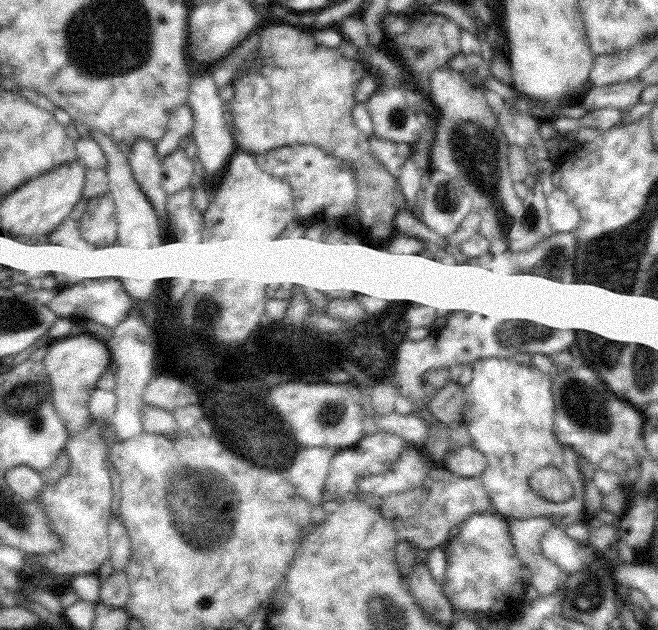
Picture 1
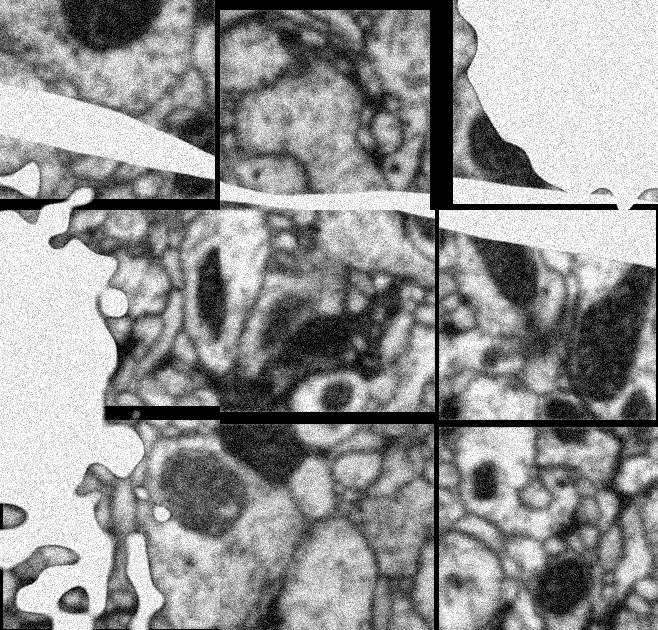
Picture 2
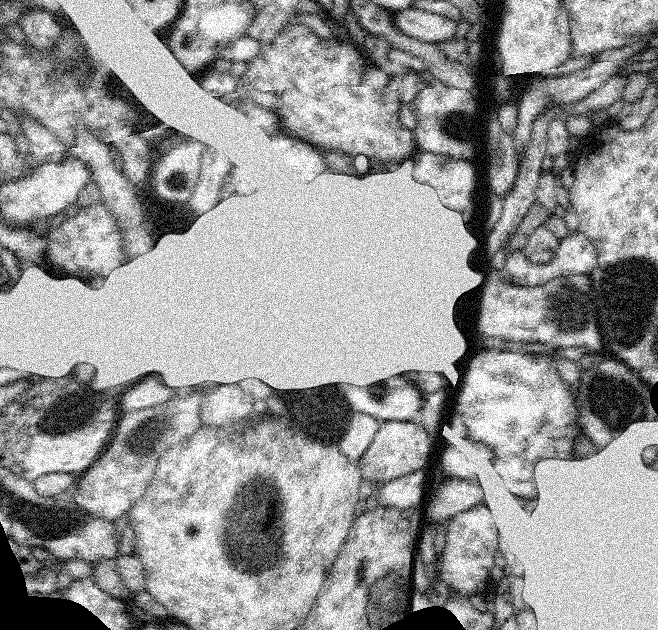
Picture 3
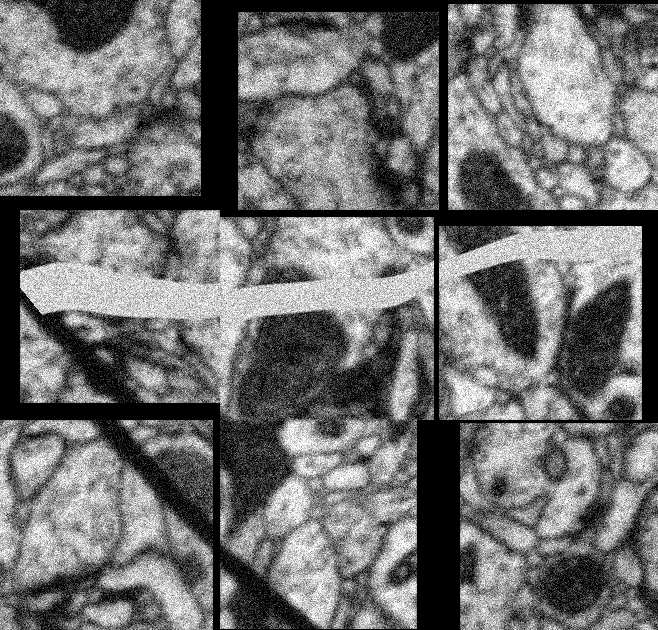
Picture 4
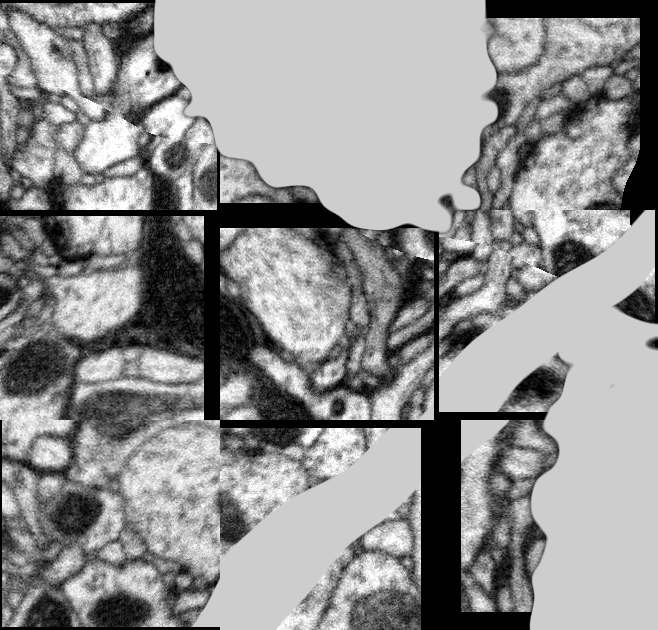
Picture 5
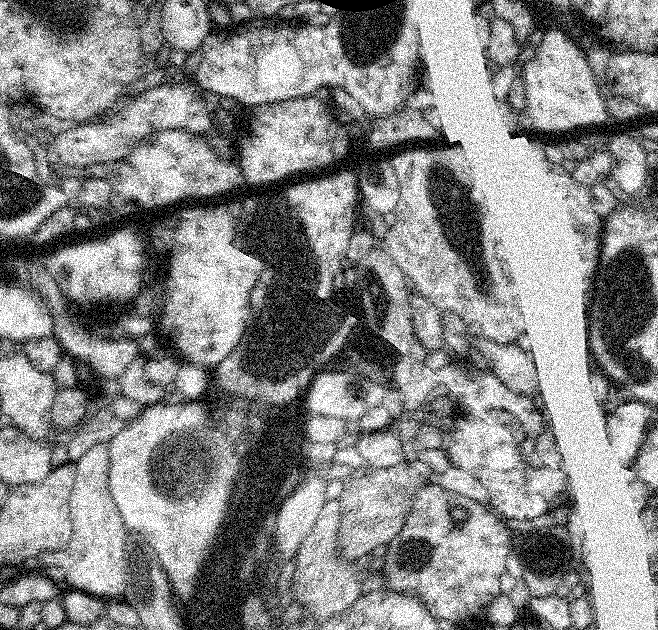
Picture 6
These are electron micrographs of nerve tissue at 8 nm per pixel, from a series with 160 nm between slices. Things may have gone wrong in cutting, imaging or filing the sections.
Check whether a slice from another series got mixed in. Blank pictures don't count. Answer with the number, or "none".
none

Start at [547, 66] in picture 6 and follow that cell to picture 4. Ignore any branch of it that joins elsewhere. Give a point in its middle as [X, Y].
[570, 92]

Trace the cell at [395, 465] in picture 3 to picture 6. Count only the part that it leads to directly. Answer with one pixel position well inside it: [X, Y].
[381, 448]

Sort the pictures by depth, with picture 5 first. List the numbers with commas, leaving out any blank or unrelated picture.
5, 3, 1, 2, 4, 6

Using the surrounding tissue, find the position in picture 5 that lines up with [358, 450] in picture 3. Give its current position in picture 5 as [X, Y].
[307, 449]

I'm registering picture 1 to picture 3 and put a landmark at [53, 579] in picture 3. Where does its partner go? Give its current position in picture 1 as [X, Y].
[56, 597]

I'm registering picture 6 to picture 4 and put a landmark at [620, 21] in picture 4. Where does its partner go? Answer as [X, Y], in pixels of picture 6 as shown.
[616, 37]

